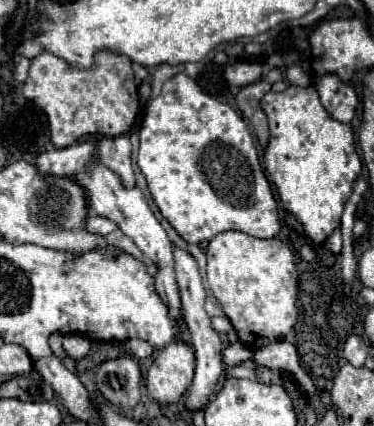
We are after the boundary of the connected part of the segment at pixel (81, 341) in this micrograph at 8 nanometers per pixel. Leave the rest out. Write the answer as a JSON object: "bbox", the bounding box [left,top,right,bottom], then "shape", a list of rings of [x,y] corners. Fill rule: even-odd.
{"bbox":[63,334,91,362],"shape":[[[65,334],[63,336],[63,350],[69,360],[79,362],[81,358],[85,358],[89,354],[89,348],[91,348],[91,340],[81,334]]]}

